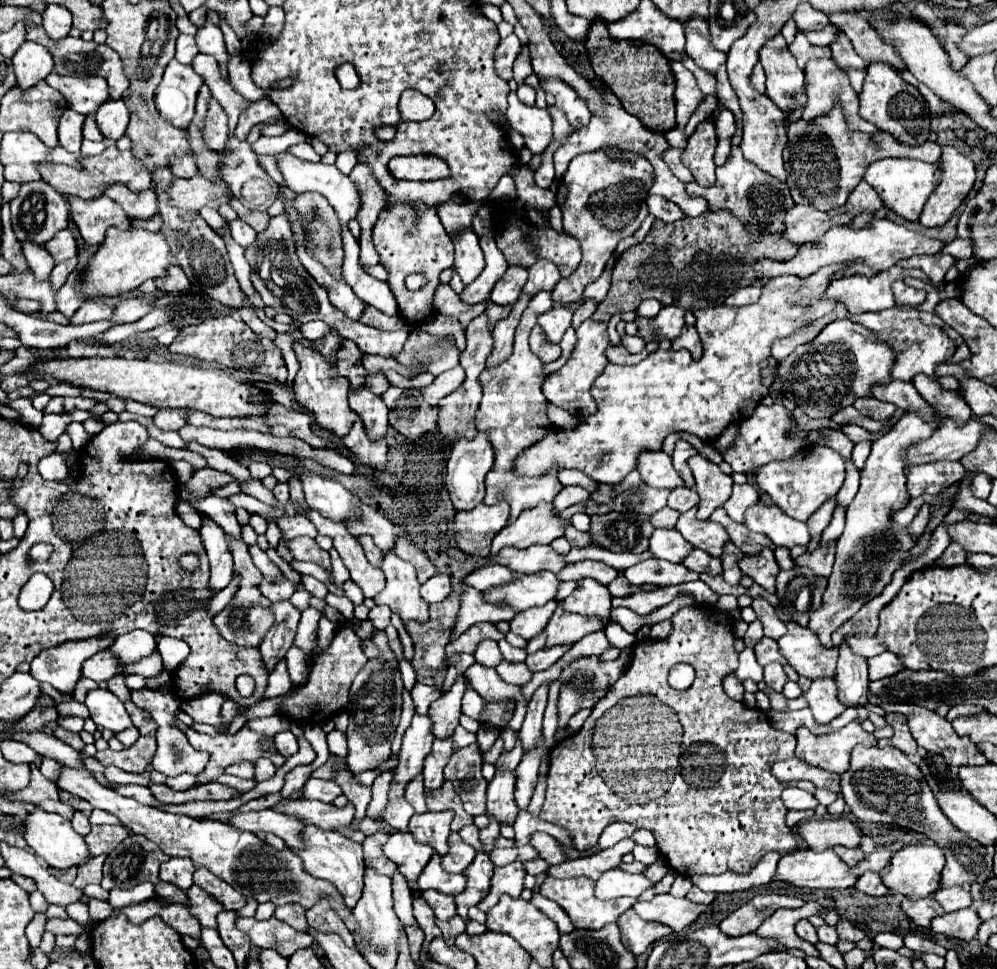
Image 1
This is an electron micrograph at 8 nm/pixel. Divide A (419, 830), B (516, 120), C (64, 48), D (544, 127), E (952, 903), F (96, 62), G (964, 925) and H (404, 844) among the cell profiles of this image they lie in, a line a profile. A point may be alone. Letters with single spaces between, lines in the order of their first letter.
A
B D
C F
E
G
H

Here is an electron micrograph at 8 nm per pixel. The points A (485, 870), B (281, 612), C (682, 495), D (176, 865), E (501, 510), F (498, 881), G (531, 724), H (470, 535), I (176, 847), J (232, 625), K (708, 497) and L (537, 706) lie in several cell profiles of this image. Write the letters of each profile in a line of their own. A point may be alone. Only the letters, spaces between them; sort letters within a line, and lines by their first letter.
A
B
C
D
E H
F
G L
I
J
K

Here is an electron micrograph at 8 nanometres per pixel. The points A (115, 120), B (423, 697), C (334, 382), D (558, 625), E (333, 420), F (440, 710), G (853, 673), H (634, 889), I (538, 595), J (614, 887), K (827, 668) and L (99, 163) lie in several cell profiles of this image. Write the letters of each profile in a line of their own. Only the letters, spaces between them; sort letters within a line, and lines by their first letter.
A
B
C E
D
F
G
H J
I
K
L

